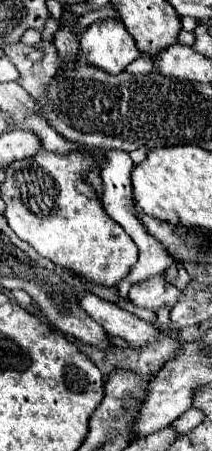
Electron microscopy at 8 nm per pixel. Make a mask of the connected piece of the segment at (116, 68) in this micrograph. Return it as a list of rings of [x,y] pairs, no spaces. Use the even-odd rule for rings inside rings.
[[[102,19],[80,33],[80,59],[104,69],[120,73],[140,55],[134,37],[118,19]]]

